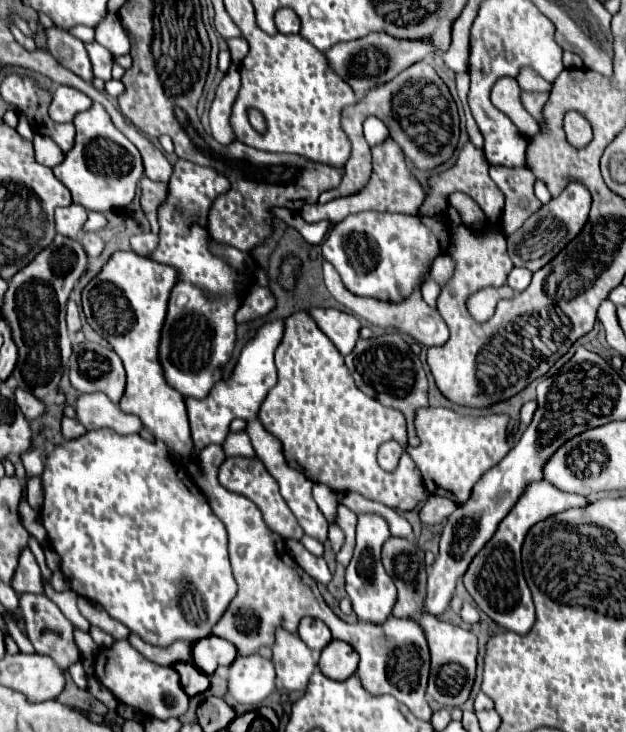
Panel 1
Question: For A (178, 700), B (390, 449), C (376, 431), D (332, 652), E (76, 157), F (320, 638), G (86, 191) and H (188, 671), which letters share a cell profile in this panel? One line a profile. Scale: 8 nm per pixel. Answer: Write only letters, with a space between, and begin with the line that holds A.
A
B
C
D
E G
F
H

